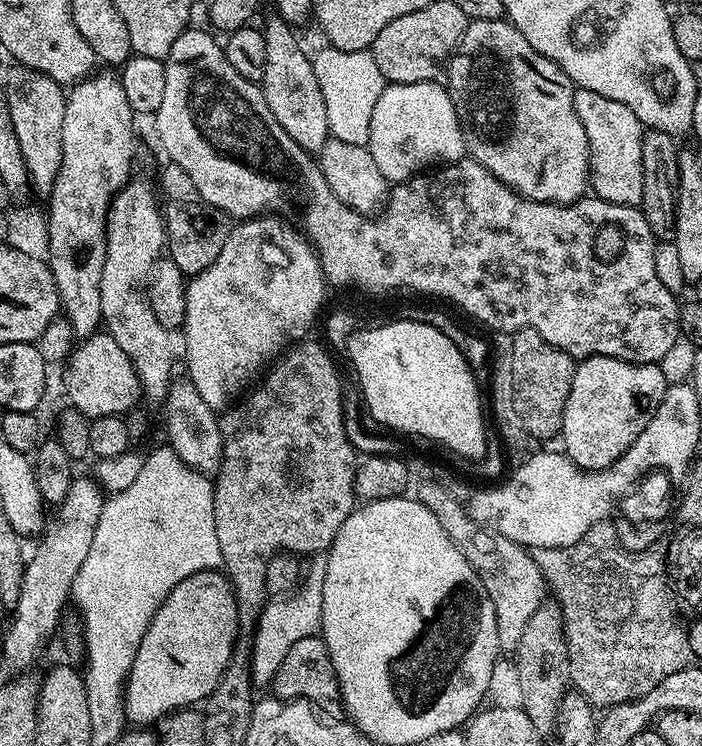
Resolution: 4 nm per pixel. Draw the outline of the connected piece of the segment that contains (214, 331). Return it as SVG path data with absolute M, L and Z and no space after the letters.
M276 214L239 221L226 238L222 254L214 258L209 268L187 281L186 318L182 325L188 347L186 376L203 401L215 410L227 409L267 360L275 361L289 346L303 341L324 304L326 281L316 249L303 232L288 224L291 223L287 219Z

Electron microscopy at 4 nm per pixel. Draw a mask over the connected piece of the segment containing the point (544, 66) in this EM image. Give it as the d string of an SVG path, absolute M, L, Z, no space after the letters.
M474 20L446 65L446 87L465 121L484 124L484 136L465 135L467 155L477 160L494 178L520 196L547 204L572 204L585 195L590 184L590 157L586 130L574 110L574 85L557 64L550 62L522 34L502 20Z

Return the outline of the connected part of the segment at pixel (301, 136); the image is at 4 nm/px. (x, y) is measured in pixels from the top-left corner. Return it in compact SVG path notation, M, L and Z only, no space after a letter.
M272 18L268 28L263 29L266 42L266 74L262 81L266 106L270 106L270 114L310 154L319 153L325 142L330 139L326 122L326 102L322 98L322 90L318 86L318 78L314 78L312 56L300 49L296 36L292 33L293 25L283 18Z

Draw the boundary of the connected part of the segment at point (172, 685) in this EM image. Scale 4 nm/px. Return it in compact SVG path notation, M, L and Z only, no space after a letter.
M205 571L195 573L186 578L182 582L178 582L176 586L169 592L169 596L162 602L161 608L154 614L154 618L150 622L150 626L146 630L146 634L142 634L142 642L138 646L138 654L134 654L134 666L130 666L130 674L128 679L124 681L124 714L129 721L132 720L136 726L152 726L157 722L163 721L174 712L180 711L182 708L191 708L207 701L208 695L218 686L218 682L222 678L222 674L226 670L226 666L230 662L232 652L236 649L236 642L240 636L240 623L238 622L238 606L236 605L236 595L232 592L232 585L228 583L227 576L223 571Z

